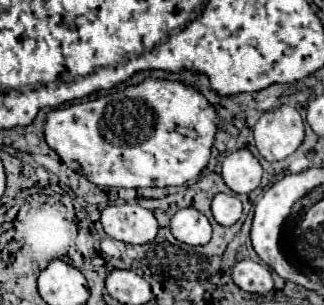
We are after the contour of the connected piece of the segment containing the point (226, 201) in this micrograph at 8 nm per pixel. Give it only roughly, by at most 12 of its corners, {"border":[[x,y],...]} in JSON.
{"border":[[218,193],[212,215],[220,225],[234,225],[242,203],[234,195]]}

